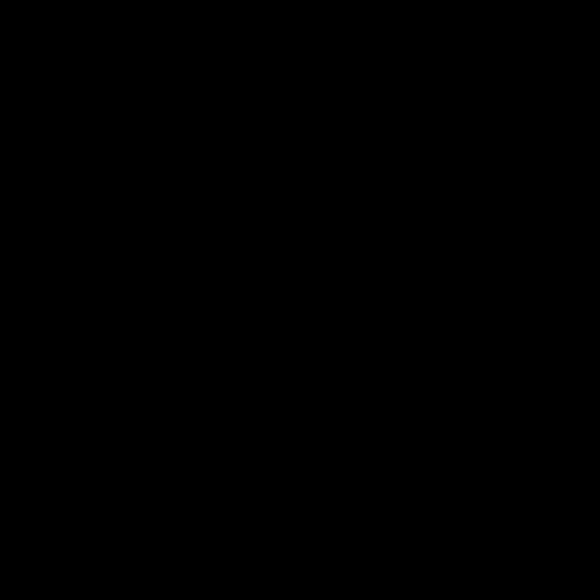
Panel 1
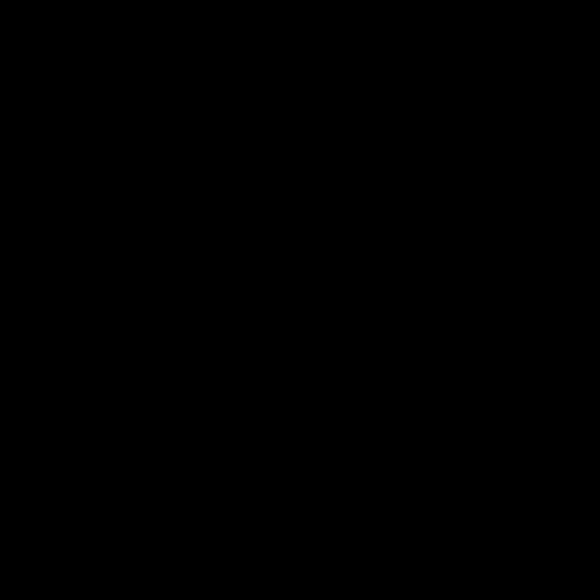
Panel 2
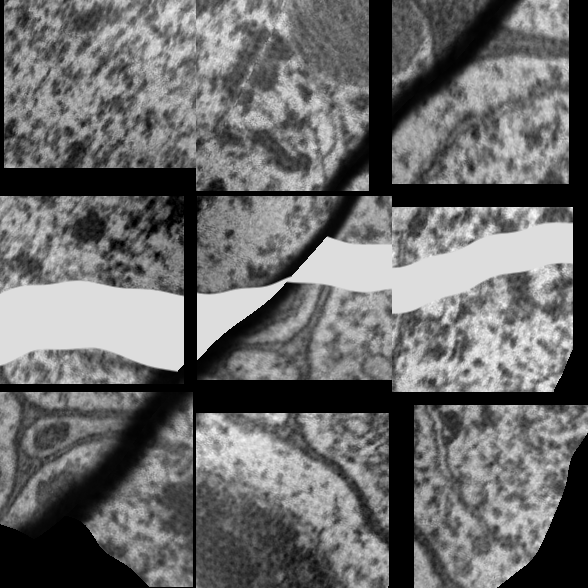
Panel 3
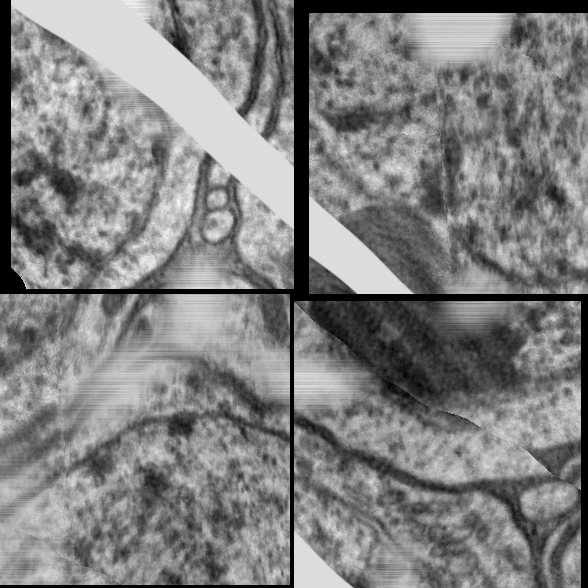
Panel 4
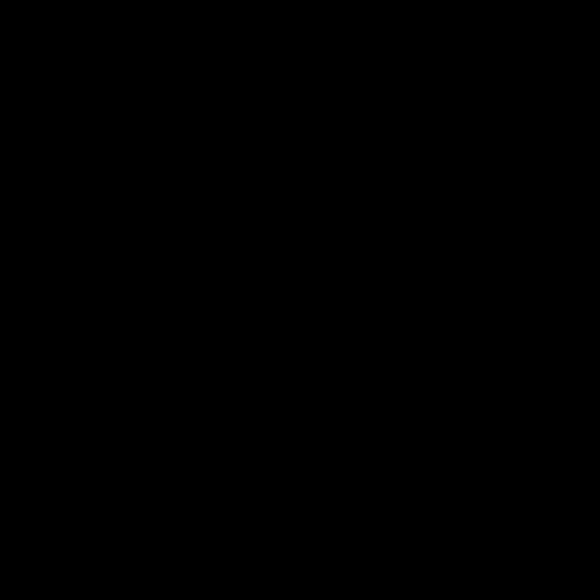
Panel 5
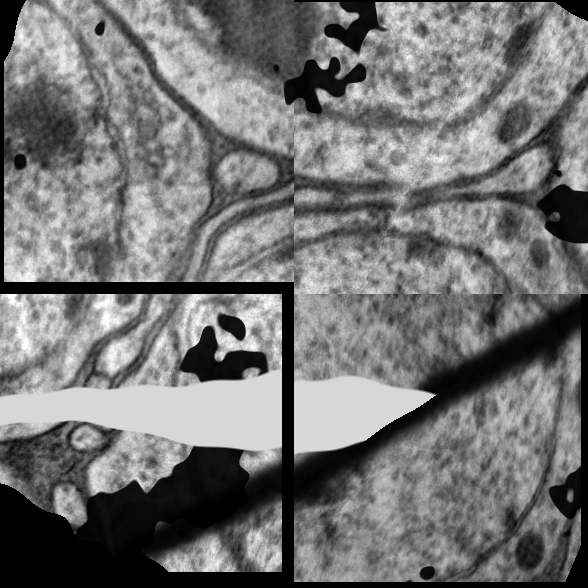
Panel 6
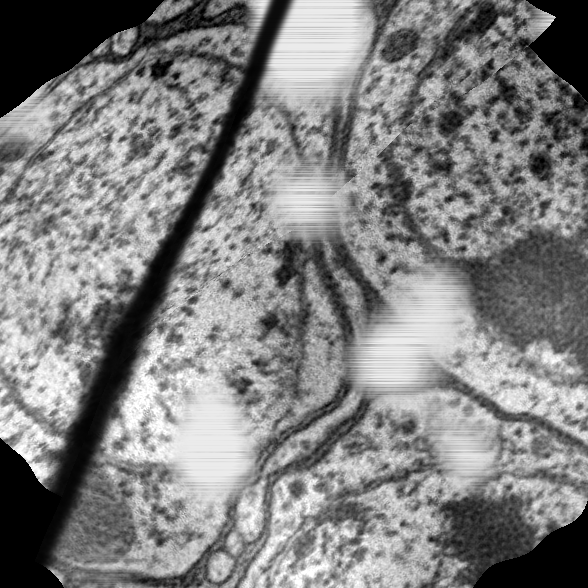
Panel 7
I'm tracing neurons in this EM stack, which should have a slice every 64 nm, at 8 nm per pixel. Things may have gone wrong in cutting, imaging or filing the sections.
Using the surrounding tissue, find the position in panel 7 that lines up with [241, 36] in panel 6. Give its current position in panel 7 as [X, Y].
[525, 323]

